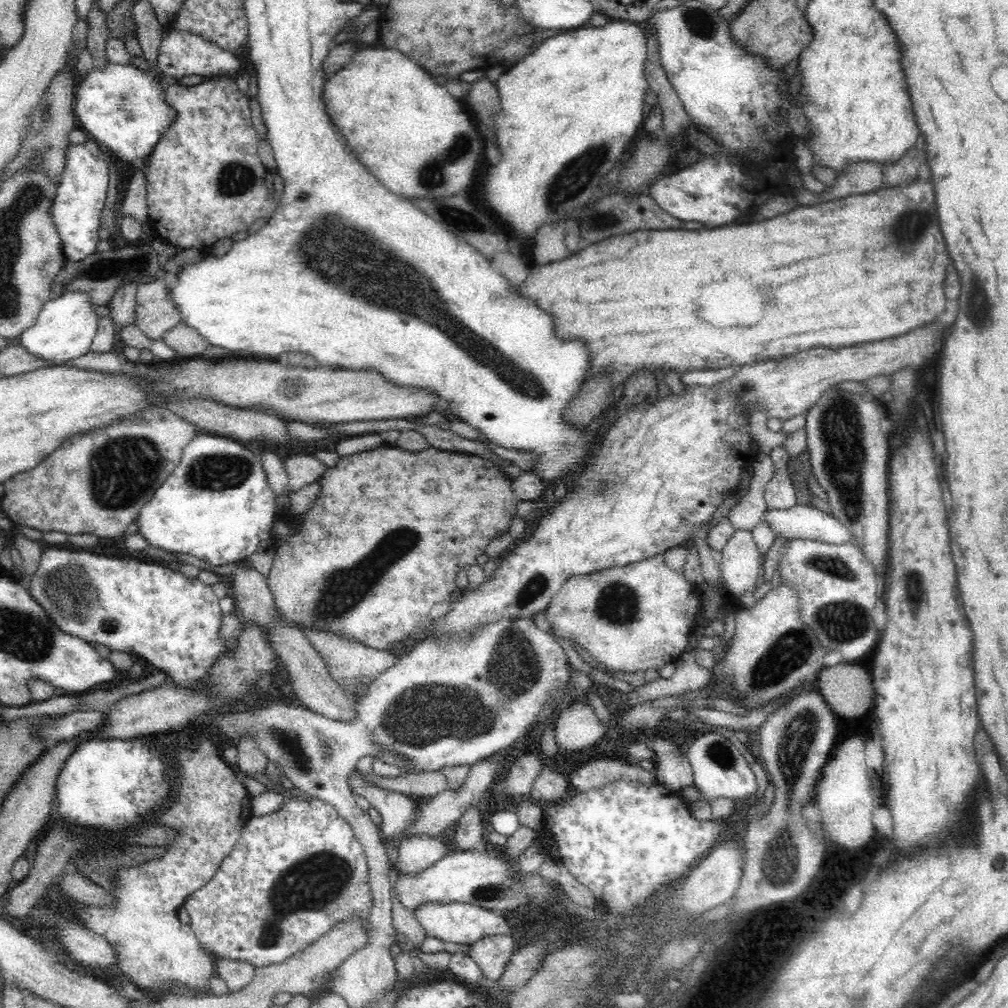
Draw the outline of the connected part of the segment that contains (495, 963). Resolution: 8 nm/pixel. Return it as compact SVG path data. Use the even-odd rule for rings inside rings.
M499 934L498 936L486 936L469 946L469 955L474 959L488 982L500 978L514 951L514 939Z

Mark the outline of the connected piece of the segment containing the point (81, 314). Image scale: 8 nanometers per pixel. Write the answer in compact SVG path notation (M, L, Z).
M68 291L58 299L51 299L36 316L32 326L20 335L20 344L38 361L62 366L88 354L95 339L99 317L95 305L84 291Z

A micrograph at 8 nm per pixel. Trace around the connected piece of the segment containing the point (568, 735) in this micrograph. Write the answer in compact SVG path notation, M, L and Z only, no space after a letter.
M569 700L556 716L554 737L560 750L572 751L592 746L604 731L589 704L584 700Z

